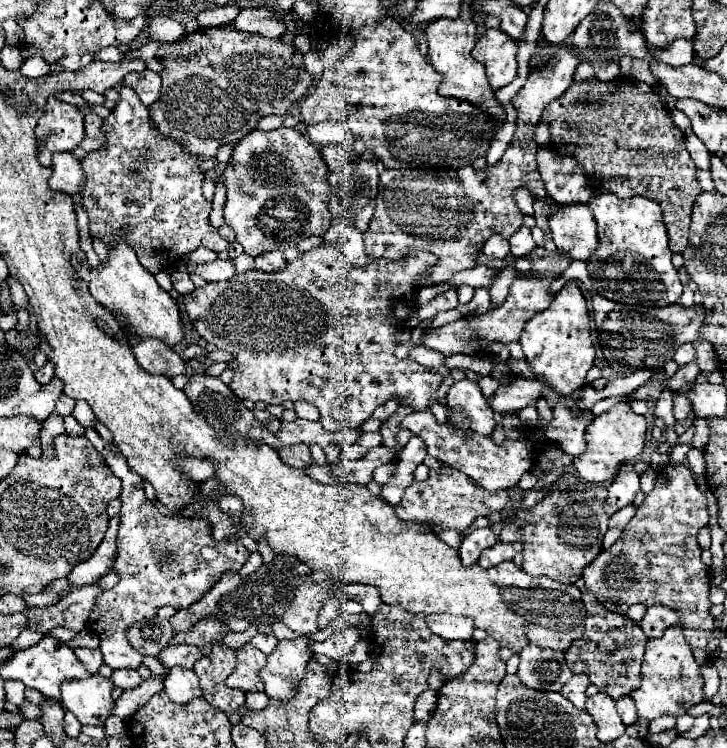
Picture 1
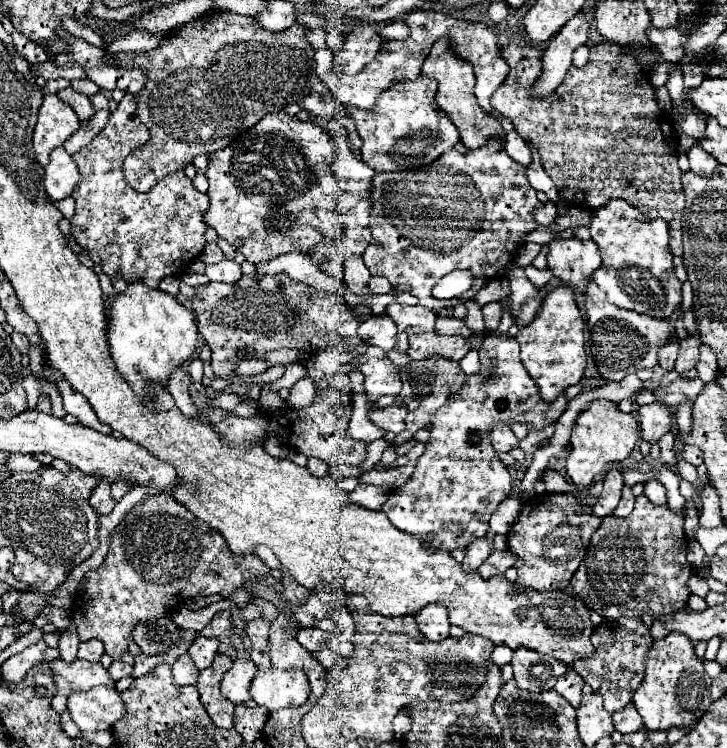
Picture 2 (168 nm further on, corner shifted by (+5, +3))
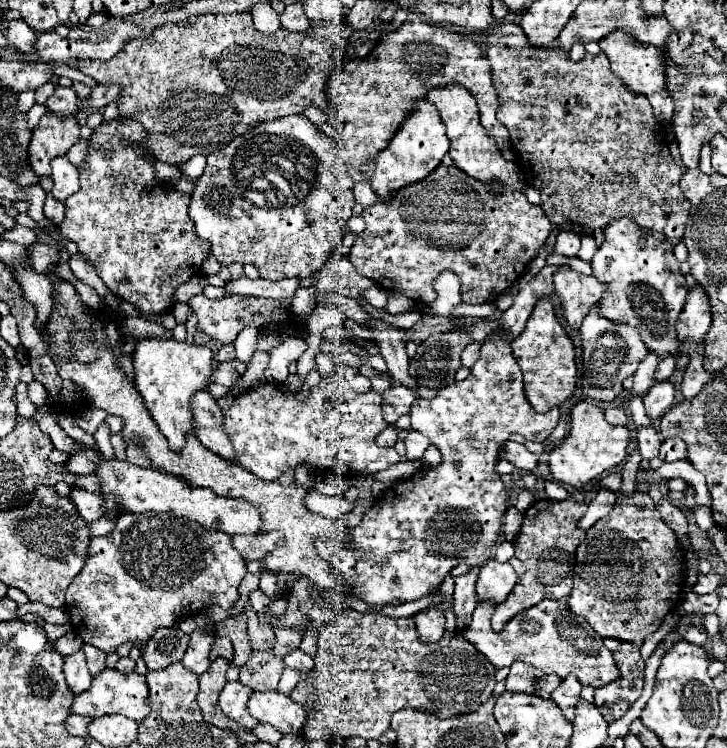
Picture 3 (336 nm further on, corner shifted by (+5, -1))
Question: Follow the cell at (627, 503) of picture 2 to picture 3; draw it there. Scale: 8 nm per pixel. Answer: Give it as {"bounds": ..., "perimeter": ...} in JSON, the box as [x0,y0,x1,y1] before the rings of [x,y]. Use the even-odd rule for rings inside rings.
{"bounds":[622,449,642,497],"perimeter":[[[638,449],[630,451],[624,467],[622,467],[622,497],[626,495],[632,495],[634,493],[634,487],[636,487],[636,475],[638,475],[638,467],[640,467],[640,461],[642,461],[642,455]]]}

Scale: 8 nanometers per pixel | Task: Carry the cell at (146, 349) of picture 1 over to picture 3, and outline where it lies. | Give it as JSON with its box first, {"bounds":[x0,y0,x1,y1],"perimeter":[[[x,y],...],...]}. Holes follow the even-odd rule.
{"bounds":[192,393,238,465],"perimeter":[[[196,393],[192,397],[192,411],[196,421],[196,437],[200,443],[212,453],[238,465],[234,447],[228,435],[222,431],[222,409],[218,407],[216,399],[206,393]]]}

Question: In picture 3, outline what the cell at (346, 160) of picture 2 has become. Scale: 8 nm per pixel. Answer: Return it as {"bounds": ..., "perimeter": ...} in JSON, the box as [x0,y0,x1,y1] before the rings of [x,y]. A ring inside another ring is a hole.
{"bounds":[354,181,378,207],"perimeter":[[[360,181],[354,185],[354,199],[356,203],[360,203],[362,207],[368,207],[368,205],[374,205],[378,201],[376,193],[372,191],[370,183],[368,181]]]}

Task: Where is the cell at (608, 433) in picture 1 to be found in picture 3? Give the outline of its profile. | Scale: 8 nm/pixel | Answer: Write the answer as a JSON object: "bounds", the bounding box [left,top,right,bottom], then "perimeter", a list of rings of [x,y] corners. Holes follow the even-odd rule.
{"bounds":[548,403,630,489],"perimeter":[[[576,403],[570,409],[570,431],[560,445],[548,455],[548,467],[558,483],[570,485],[572,489],[584,489],[602,473],[618,467],[628,457],[630,431],[626,427],[612,427],[604,419],[604,411],[592,403]]]}

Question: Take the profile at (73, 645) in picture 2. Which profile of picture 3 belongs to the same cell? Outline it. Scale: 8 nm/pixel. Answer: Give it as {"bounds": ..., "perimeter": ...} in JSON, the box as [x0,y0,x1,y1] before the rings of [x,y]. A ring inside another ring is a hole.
{"bounds":[64,651,92,695],"perimeter":[[[78,651],[74,655],[68,655],[64,659],[64,675],[66,675],[66,681],[68,681],[68,687],[74,695],[80,695],[82,691],[90,689],[90,679],[92,675],[88,673],[88,667],[86,667],[86,659],[84,659],[84,653]]]}

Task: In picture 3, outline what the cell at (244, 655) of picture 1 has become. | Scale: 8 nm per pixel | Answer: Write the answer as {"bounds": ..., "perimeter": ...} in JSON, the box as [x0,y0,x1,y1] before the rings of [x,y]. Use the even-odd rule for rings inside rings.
{"bounds":[218,681,258,731],"perimeter":[[[232,681],[232,683],[226,683],[226,687],[222,689],[218,705],[220,705],[220,709],[224,711],[224,715],[228,719],[232,719],[238,725],[252,731],[258,725],[258,721],[246,709],[246,703],[248,703],[250,695],[252,695],[250,687],[242,685],[240,681]]]}

